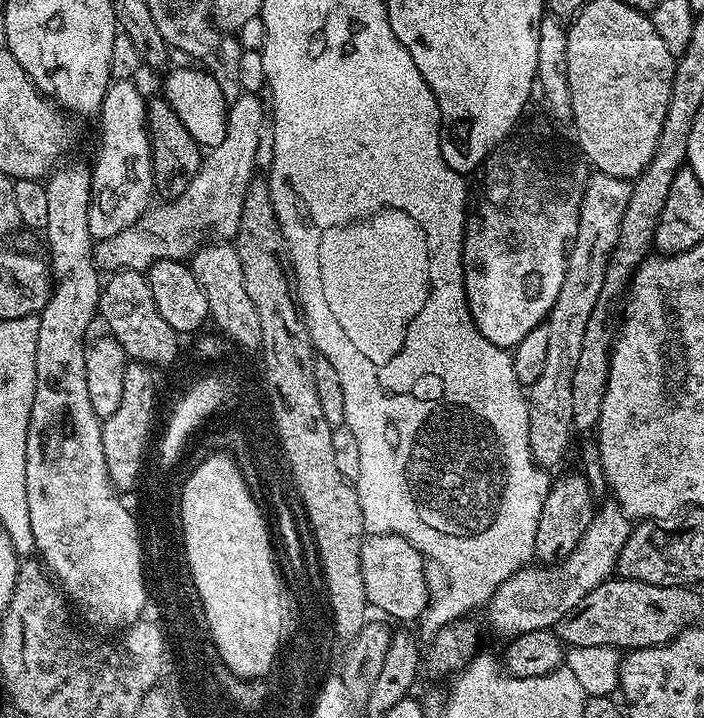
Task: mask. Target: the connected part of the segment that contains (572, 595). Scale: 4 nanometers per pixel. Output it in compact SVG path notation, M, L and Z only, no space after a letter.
M607 502L595 509L590 526L586 526L586 534L578 542L578 546L569 554L566 559L561 560L555 566L525 566L507 579L493 594L492 599L486 608L492 626L500 636L506 640L514 639L528 631L542 631L544 629L555 629L560 619L569 616L573 610L579 608L580 603L599 584L604 583L616 572L616 563L622 554L622 546L626 546L628 535L632 533L633 525L630 523L624 511L614 502Z

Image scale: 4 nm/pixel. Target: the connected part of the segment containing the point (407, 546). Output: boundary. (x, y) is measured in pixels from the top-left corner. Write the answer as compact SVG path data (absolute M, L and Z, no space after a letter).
M394 534L381 536L365 535L361 550L362 577L365 583L368 604L396 620L419 621L424 611L428 609L430 599L430 576L426 571L426 561L413 544L406 542L406 538Z

